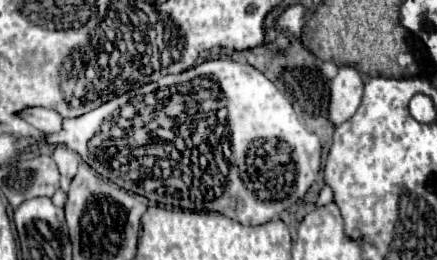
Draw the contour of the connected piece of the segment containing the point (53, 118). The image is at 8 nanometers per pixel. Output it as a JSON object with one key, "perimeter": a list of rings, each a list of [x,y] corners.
{"perimeter":[[[26,108],[20,114],[28,124],[38,128],[42,134],[54,134],[62,130],[62,116],[48,108]]]}

